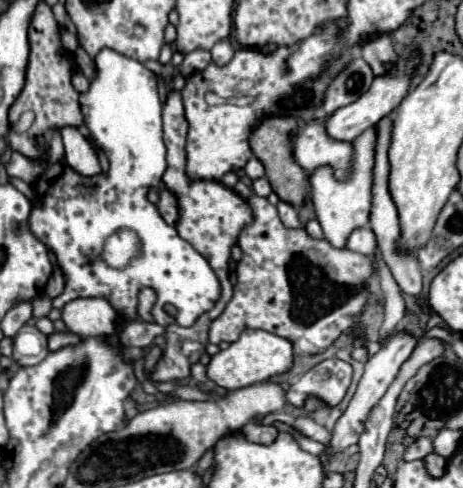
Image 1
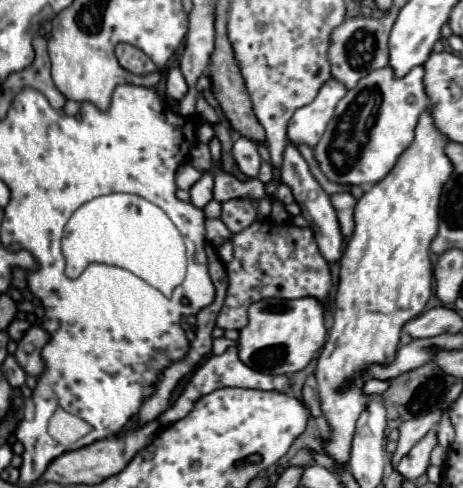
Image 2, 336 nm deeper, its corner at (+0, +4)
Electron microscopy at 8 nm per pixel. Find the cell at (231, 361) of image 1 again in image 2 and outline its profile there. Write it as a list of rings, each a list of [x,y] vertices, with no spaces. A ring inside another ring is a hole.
[[[263,299],[249,307],[249,323],[239,333],[239,357],[251,369],[267,375],[285,375],[295,373],[307,367],[313,355],[323,347],[327,329],[325,329],[325,307],[313,299]]]

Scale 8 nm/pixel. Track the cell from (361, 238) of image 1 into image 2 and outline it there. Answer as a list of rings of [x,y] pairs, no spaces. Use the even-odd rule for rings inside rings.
[[[335,193],[331,195],[331,203],[337,211],[337,219],[339,219],[339,225],[341,225],[341,233],[345,237],[351,237],[353,235],[353,211],[355,211],[355,197],[351,193]]]

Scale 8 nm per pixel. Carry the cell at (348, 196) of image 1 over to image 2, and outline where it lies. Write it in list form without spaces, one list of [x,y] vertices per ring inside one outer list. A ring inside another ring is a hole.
[[[383,67],[347,91],[337,103],[321,141],[313,147],[315,161],[331,183],[375,185],[393,169],[397,157],[413,141],[413,129],[417,127],[421,111],[429,105],[423,75],[423,67],[413,67],[403,79],[397,79],[389,67]]]

